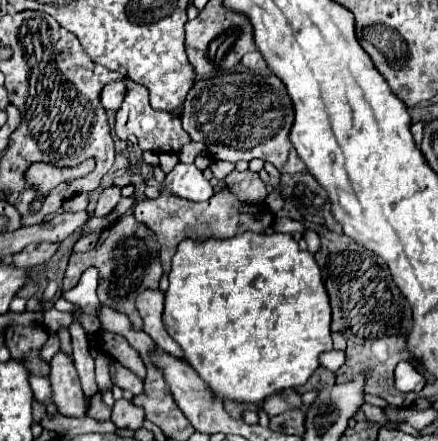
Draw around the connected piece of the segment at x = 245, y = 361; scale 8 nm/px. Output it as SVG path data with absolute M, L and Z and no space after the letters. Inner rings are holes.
M238 234L230 240L206 240L202 244L194 240L184 240L174 258L172 258L172 272L170 272L170 288L166 292L166 304L164 304L164 326L168 334L180 344L180 348L186 354L188 364L198 372L198 376L212 388L212 392L218 398L232 398L242 400L250 404L260 404L266 396L284 390L306 384L310 374L320 366L318 356L322 352L332 350L332 336L330 336L330 302L328 292L322 282L322 272L318 270L318 264L310 252L302 252L296 244L296 240L288 234Z

